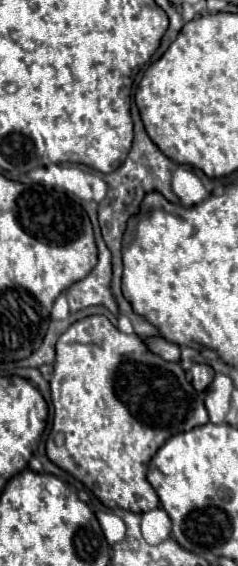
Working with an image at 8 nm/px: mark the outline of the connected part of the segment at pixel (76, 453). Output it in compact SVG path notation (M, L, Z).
M104 315L72 323L58 339L50 393L54 406L54 425L46 441L50 461L82 481L110 509L120 507L132 513L156 509L158 495L146 481L150 459L172 435L208 423L204 401L188 383L184 369L150 353L138 335L120 333Z

